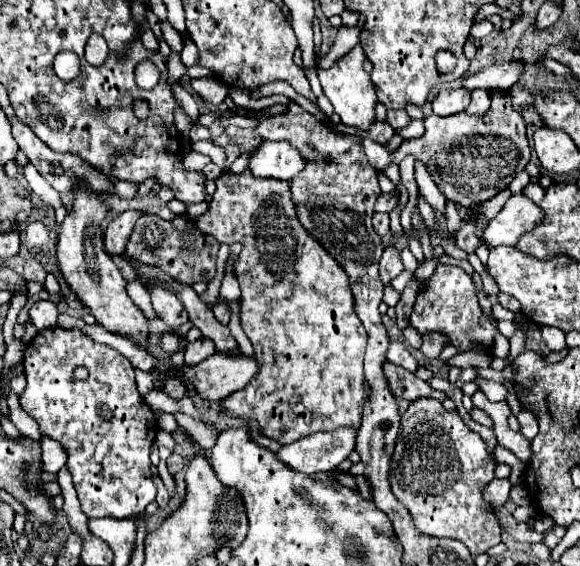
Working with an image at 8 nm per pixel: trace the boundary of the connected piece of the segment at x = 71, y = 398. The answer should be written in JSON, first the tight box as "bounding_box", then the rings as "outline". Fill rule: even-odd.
{"bounding_box":[19,328,157,518],"outline":[[[47,328],[37,332],[23,356],[27,386],[19,396],[21,408],[39,424],[43,436],[59,442],[67,452],[67,470],[71,472],[81,510],[87,518],[135,518],[155,500],[157,486],[151,474],[149,450],[157,434],[157,420],[135,386],[135,370],[131,362],[117,350],[93,342],[75,328]],[[83,366],[89,370],[85,380],[77,380],[73,370]]]}

